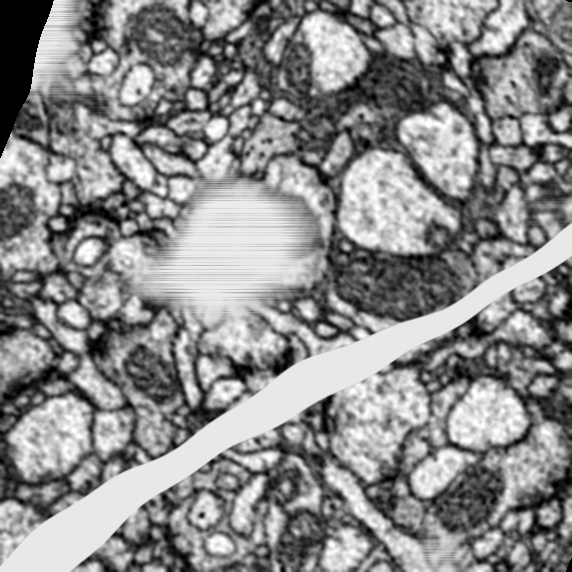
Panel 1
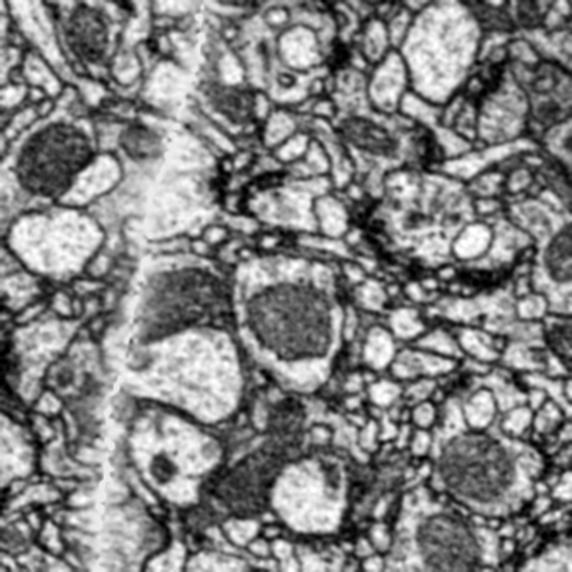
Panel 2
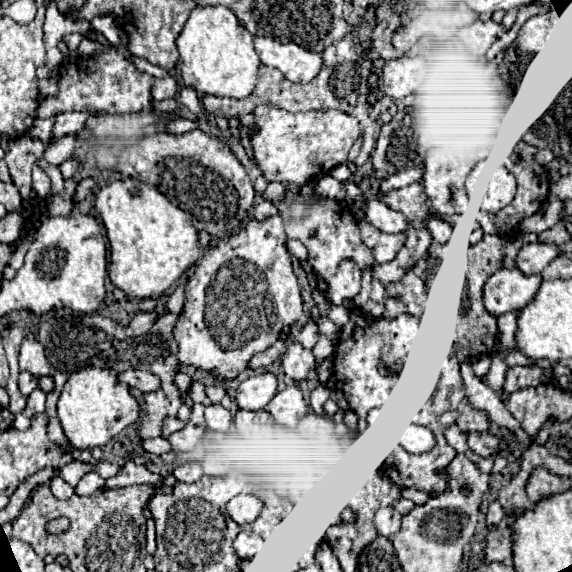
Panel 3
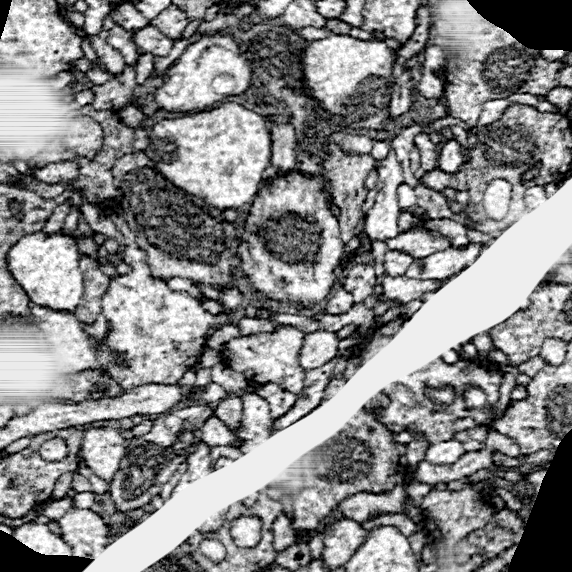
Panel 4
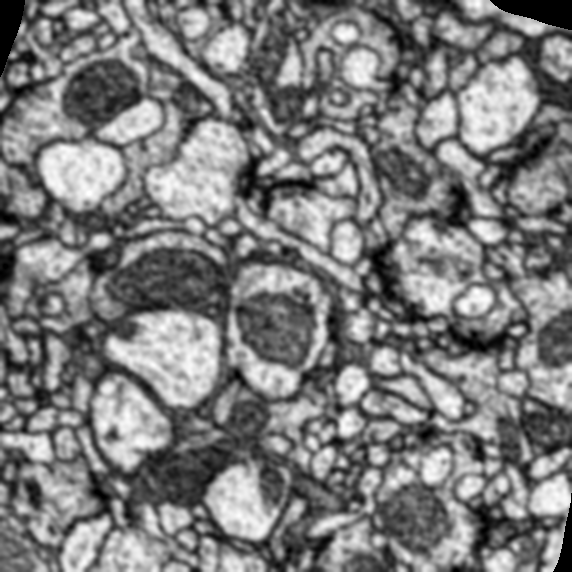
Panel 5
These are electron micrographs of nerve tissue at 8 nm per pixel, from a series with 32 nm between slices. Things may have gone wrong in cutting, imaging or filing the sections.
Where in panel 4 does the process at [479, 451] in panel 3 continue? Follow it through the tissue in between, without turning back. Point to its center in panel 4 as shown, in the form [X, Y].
[500, 458]

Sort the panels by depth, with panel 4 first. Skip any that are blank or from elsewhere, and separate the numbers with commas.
4, 1, 5, 2, 3

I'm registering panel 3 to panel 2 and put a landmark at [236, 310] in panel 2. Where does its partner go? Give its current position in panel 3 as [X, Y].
[224, 250]

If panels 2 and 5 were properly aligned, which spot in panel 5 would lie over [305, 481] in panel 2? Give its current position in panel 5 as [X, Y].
[247, 487]

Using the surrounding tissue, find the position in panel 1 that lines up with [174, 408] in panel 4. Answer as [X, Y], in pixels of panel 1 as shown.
[314, 470]

